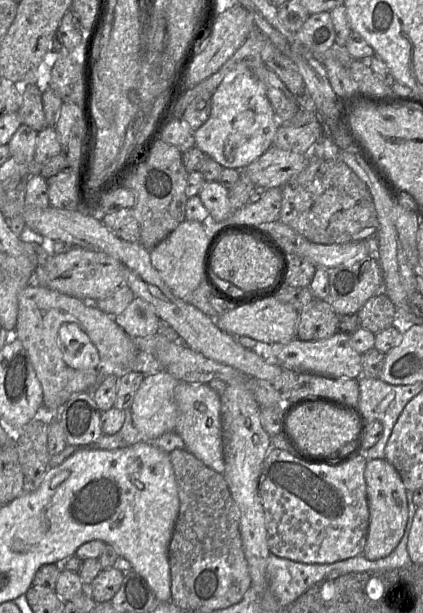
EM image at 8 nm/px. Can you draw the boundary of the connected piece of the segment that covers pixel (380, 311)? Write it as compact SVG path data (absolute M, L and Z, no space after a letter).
M380 291L361 307L357 315L360 327L377 334L394 323L395 306L389 297Z

